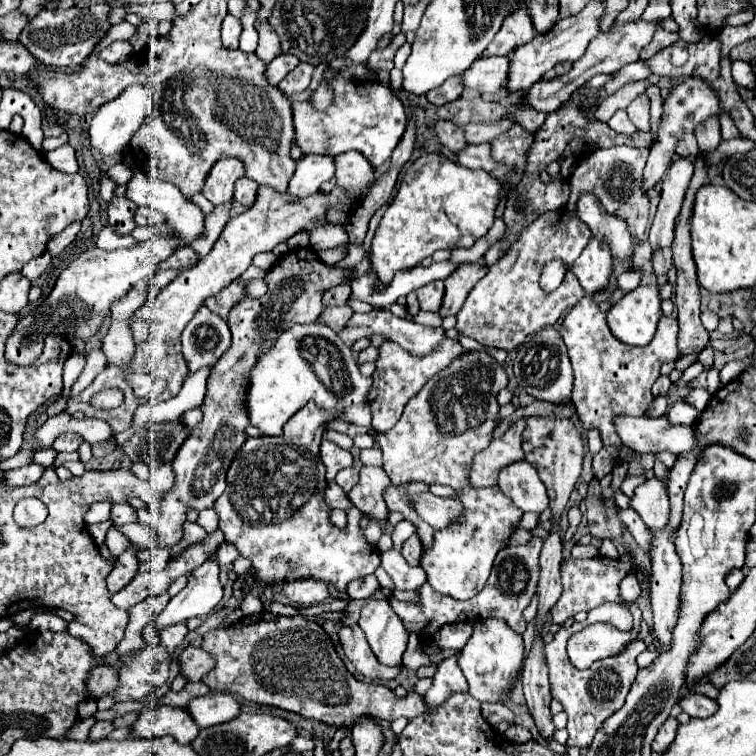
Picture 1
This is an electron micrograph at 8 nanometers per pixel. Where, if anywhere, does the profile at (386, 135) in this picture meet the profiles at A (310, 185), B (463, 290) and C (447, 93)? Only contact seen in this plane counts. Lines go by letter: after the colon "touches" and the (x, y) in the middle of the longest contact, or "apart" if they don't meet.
A: touches (319, 154)
B: apart
C: apart

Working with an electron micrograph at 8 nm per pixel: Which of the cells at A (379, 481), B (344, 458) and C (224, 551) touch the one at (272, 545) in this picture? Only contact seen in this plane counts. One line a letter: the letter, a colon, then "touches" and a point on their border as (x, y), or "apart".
A: touches (358, 509)
B: touches (322, 462)
C: touches (233, 546)

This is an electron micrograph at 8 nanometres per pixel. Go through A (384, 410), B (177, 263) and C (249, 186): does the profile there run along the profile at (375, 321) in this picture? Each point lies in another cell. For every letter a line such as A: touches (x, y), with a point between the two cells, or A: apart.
A: touches (411, 352)
B: apart
C: apart

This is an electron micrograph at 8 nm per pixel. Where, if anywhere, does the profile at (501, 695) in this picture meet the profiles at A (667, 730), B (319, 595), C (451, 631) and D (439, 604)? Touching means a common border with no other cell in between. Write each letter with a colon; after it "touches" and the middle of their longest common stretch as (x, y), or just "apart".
A: apart
B: apart
C: touches (469, 638)
D: touches (499, 619)

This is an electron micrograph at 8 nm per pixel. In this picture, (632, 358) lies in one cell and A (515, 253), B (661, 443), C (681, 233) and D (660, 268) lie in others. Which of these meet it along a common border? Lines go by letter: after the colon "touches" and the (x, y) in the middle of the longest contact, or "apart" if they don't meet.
A: touches (574, 305)
B: touches (617, 434)
C: touches (677, 336)
D: apart

